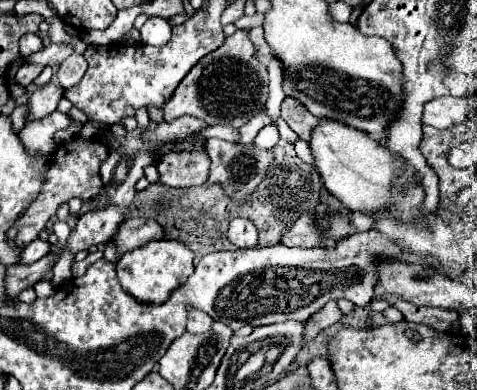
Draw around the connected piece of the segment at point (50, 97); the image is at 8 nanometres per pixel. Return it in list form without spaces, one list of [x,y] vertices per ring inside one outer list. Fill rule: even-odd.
[[[46,84],[40,86],[32,96],[30,96],[30,114],[28,120],[38,120],[48,114],[52,114],[58,106],[58,100],[62,98],[64,88],[60,84]]]

